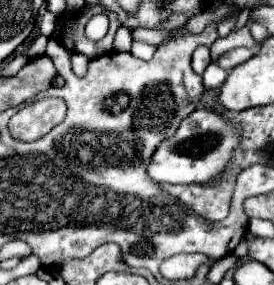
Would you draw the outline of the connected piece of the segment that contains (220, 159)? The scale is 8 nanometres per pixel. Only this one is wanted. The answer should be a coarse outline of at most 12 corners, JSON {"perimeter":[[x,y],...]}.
{"perimeter":[[208,109],[190,113],[148,163],[158,183],[208,183],[240,133]]}

